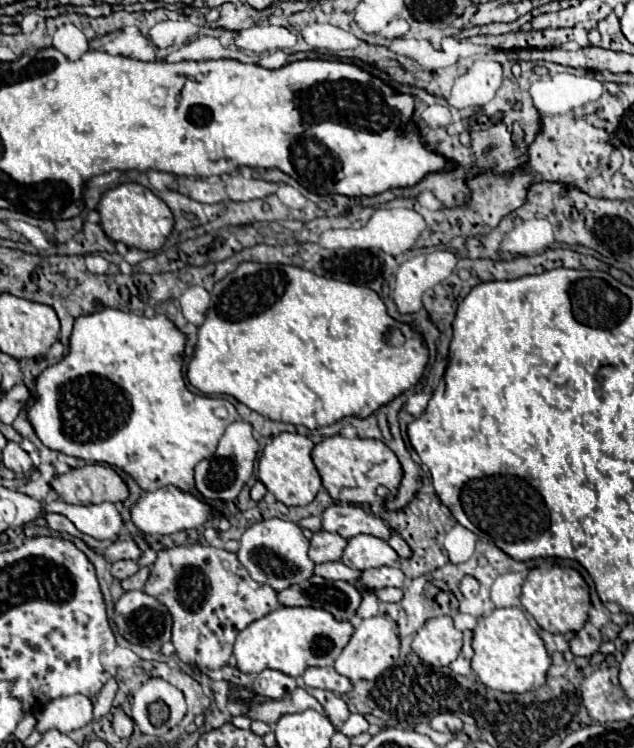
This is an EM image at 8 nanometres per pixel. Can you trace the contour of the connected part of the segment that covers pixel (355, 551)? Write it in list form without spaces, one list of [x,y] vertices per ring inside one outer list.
[[[360,534],[348,540],[348,546],[342,554],[342,562],[356,570],[368,570],[380,566],[398,566],[400,556],[388,546],[388,542],[376,536]]]

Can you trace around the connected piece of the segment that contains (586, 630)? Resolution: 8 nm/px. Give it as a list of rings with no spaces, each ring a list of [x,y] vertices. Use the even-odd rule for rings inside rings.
[[[590,622],[576,632],[576,636],[570,640],[570,650],[574,656],[592,656],[594,652],[600,650],[602,644],[602,634],[596,626],[592,626]]]

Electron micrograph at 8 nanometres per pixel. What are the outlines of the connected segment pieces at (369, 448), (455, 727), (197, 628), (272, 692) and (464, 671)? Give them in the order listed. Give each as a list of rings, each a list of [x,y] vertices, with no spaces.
[[[342,434],[328,436],[314,446],[312,460],[316,464],[324,488],[334,500],[340,502],[352,502],[352,504],[384,502],[386,496],[382,496],[380,492],[384,490],[386,494],[390,494],[390,498],[394,498],[398,482],[402,478],[402,468],[396,454],[384,442],[372,438],[350,440]]]
[[[446,712],[446,714],[434,716],[432,722],[430,722],[430,726],[434,730],[438,730],[438,732],[448,732],[448,730],[450,732],[460,732],[464,728],[464,722],[458,716],[452,716],[450,712]]]
[[[192,544],[192,546],[174,546],[168,550],[158,552],[156,562],[152,564],[150,576],[146,580],[144,592],[158,598],[162,604],[166,604],[166,608],[170,610],[172,618],[174,618],[174,626],[172,626],[172,644],[176,646],[176,654],[182,662],[186,664],[194,664],[200,670],[218,670],[222,666],[226,666],[233,655],[232,646],[234,646],[234,638],[240,630],[244,630],[246,626],[250,626],[254,620],[278,610],[282,604],[278,600],[278,592],[274,588],[270,588],[268,584],[258,584],[250,578],[248,570],[240,564],[238,556],[232,552],[226,552],[222,548],[214,548],[214,546],[204,546],[204,544]]]
[[[262,670],[254,676],[254,692],[270,700],[282,700],[296,688],[296,680],[280,670]]]
[[[464,630],[464,646],[462,646],[462,652],[460,652],[460,656],[450,664],[450,668],[452,668],[452,672],[456,672],[456,674],[460,674],[460,676],[470,676],[472,674],[472,668],[470,668],[470,658],[472,658],[472,654],[474,654],[474,650],[472,650],[472,632],[470,630]]]

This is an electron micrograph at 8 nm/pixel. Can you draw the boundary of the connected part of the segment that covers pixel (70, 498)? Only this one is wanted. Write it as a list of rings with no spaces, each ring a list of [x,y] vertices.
[[[88,464],[58,474],[50,484],[66,504],[122,502],[128,498],[128,488],[122,478],[110,466],[102,464]]]

